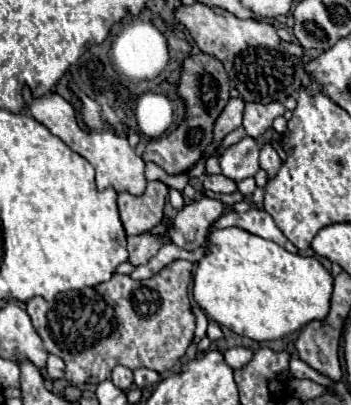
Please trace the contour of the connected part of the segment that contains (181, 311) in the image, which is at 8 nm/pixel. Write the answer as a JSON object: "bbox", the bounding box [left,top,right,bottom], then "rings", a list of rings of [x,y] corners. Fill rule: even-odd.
{"bbox":[27,259,195,385],"rings":[[[181,259],[147,281],[135,281],[129,275],[115,273],[97,287],[59,293],[55,301],[33,297],[27,301],[27,313],[45,349],[65,361],[65,379],[73,385],[97,385],[111,377],[115,365],[125,365],[131,371],[145,367],[165,375],[179,363],[193,339],[195,317],[189,303],[191,273],[193,263]]]}

